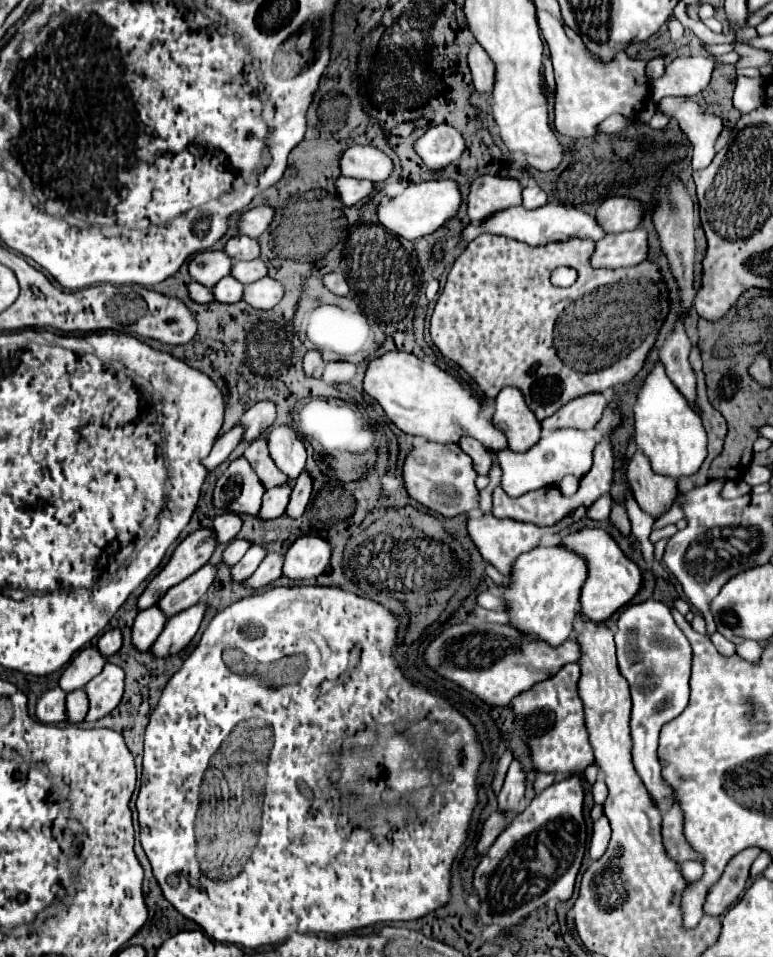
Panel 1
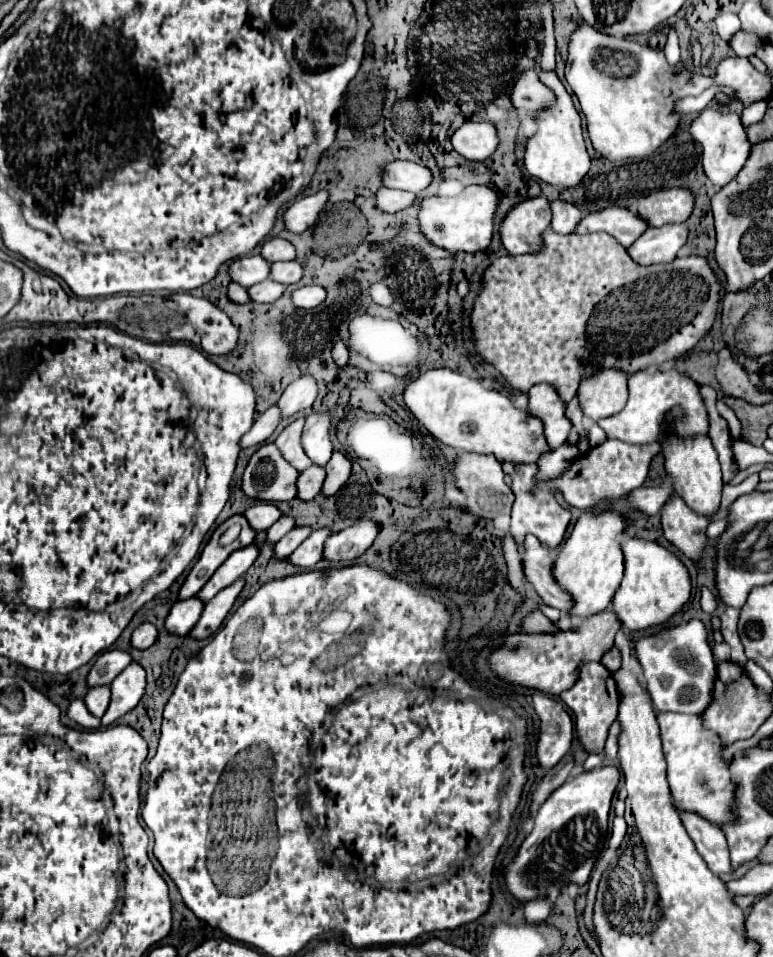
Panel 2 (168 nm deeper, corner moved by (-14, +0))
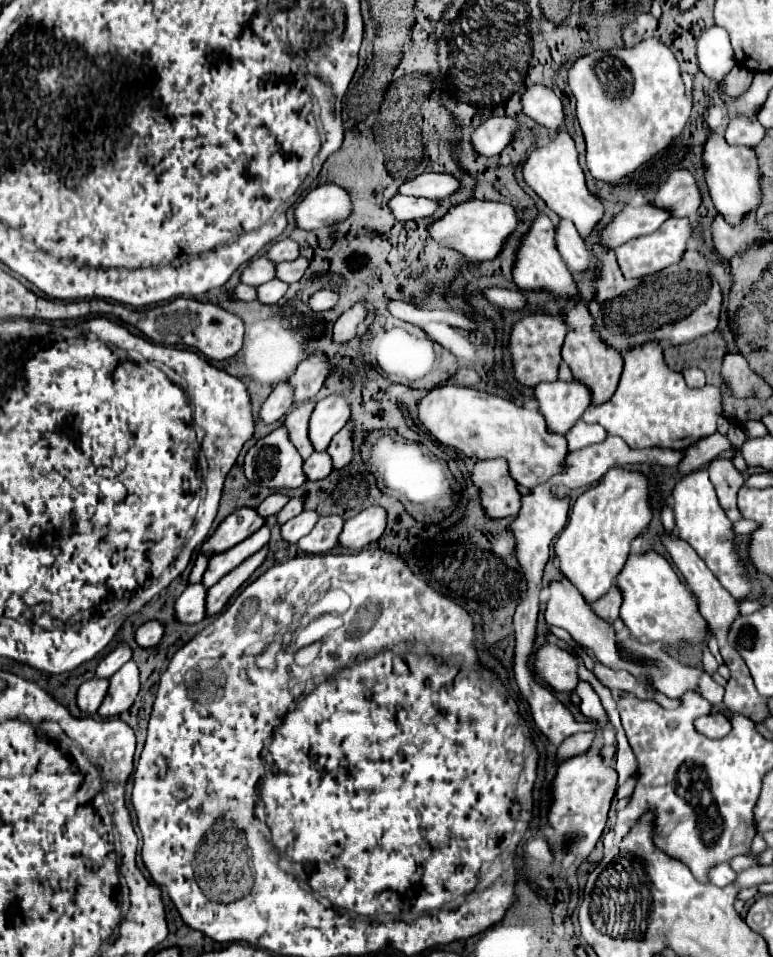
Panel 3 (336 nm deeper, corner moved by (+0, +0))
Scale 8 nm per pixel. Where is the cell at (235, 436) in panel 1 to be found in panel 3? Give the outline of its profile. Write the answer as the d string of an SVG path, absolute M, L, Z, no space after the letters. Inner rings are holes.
M280 383L276 385L276 389L270 393L270 397L266 399L266 403L260 409L260 417L264 423L276 423L278 419L282 419L290 407L292 407L292 397L294 397L294 389L290 387L290 383Z

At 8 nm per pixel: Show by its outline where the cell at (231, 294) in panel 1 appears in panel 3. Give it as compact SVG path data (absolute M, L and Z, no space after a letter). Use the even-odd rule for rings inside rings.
M274 279L270 283L264 283L262 287L258 287L258 301L262 303L276 303L288 289L288 283Z

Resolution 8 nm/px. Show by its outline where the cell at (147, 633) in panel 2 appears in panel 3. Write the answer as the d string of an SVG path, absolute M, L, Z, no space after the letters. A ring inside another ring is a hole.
M148 621L136 631L136 643L140 647L156 647L164 635L164 625L160 621Z

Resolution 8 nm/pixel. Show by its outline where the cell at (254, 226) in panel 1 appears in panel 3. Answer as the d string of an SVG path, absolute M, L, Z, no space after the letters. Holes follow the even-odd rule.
M324 183L310 189L308 195L300 203L296 203L294 215L298 227L306 231L332 227L352 215L352 199L346 189Z

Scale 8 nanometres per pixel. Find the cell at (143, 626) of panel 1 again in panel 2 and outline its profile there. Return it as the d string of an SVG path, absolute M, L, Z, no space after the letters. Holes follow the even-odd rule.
M196 597L174 603L168 617L166 617L166 621L164 621L164 629L170 635L178 635L178 637L188 635L188 631L196 625L202 607L204 607L204 603Z

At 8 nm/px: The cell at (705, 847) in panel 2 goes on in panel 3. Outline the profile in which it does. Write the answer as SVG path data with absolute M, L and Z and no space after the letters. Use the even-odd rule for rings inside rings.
M724 863L722 867L710 871L710 881L712 881L714 885L718 885L718 887L728 887L728 885L732 885L732 883L736 881L736 877L738 877L736 871L730 869L728 863Z

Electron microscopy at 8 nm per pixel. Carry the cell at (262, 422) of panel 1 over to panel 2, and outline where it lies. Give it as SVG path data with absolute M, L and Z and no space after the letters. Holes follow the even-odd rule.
M308 375L296 379L294 383L290 383L286 387L286 391L282 393L282 397L278 399L278 403L276 403L278 409L280 409L282 419L310 409L314 399L316 399L316 395L318 395L318 385Z

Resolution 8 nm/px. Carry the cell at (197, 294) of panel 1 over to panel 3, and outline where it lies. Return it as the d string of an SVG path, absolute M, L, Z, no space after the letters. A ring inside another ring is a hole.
M242 283L242 285L238 285L238 287L234 289L234 297L242 299L242 301L254 301L254 299L256 299L256 287Z

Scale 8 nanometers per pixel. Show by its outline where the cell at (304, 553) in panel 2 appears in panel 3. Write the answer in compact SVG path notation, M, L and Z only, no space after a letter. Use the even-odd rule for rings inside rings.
M330 515L330 517L322 517L318 521L318 525L314 527L314 531L310 531L310 535L302 537L298 541L300 551L304 553L330 553L338 549L338 537L342 533L344 527L344 519Z

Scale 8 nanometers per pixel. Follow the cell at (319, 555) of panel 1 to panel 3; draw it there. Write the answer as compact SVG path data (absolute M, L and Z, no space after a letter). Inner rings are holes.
M384 507L364 509L362 513L346 521L346 527L340 535L340 545L352 551L360 551L368 547L370 543L378 541L386 531L386 519L388 519L388 511Z

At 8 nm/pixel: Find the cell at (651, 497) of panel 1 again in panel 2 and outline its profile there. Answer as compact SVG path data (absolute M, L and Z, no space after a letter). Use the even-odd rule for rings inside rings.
M672 493L670 497L672 499L668 499L660 511L664 537L672 545L676 545L686 557L696 561L708 547L708 541L704 535L708 519L692 511L684 503L684 499L680 499L676 493Z

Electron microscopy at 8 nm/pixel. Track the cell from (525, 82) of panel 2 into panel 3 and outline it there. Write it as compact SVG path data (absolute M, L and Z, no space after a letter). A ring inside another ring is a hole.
M542 85L530 87L526 95L522 95L522 109L528 117L532 117L536 123L544 125L552 133L556 133L564 125L562 103L548 87Z

